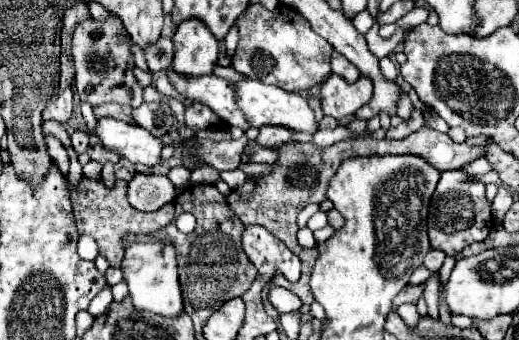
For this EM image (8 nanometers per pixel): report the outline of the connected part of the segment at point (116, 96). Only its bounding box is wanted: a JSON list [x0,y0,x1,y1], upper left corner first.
[73,20,141,108]

